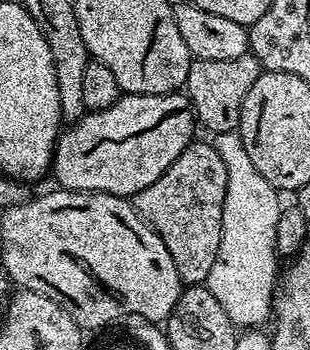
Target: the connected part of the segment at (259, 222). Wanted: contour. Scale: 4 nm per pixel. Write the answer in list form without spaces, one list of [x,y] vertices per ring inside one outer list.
[[[235,130],[225,134],[217,134],[214,145],[218,156],[222,156],[222,164],[226,164],[226,196],[222,204],[222,240],[218,244],[218,256],[214,256],[214,268],[210,268],[207,288],[222,304],[226,316],[230,316],[233,326],[237,328],[260,328],[270,318],[274,310],[274,295],[278,290],[278,270],[276,274],[276,233],[278,232],[279,214],[282,209],[281,195],[276,187],[254,168],[254,163],[246,152],[246,144],[242,144],[239,133]]]

